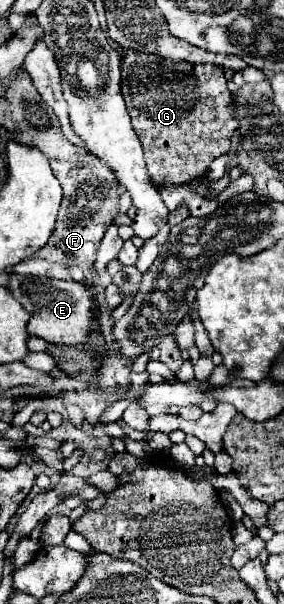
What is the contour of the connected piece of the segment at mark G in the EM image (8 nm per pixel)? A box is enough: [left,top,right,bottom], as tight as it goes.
[121,49,239,187]

